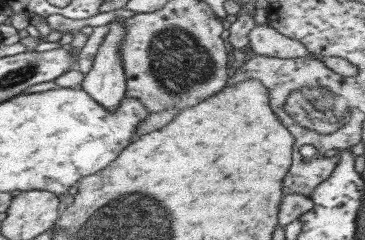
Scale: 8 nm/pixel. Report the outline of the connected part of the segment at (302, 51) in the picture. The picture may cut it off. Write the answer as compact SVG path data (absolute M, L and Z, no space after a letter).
M267 23L255 25L249 33L249 46L258 55L268 55L282 59L310 56L310 52L300 40L286 37Z

